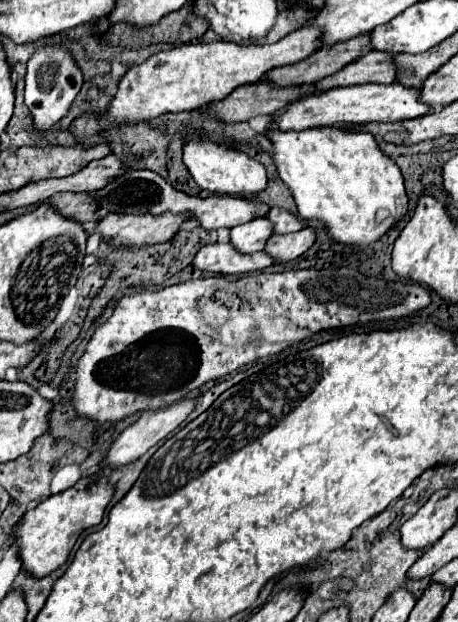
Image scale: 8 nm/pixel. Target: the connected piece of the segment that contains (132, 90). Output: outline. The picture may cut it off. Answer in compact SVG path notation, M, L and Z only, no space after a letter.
M303 26L285 38L263 46L241 46L235 42L185 44L173 50L153 54L147 62L131 66L123 76L117 96L113 98L113 112L109 120L151 120L165 112L197 110L207 104L227 98L237 86L255 84L273 68L297 64L321 48L321 28Z

